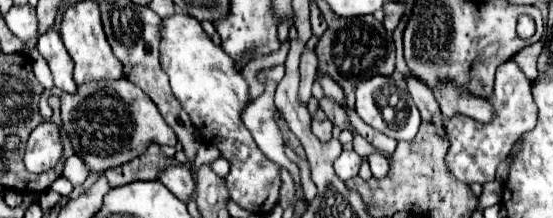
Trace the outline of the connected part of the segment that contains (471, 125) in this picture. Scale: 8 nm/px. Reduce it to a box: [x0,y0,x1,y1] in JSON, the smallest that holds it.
[445,61,537,183]

